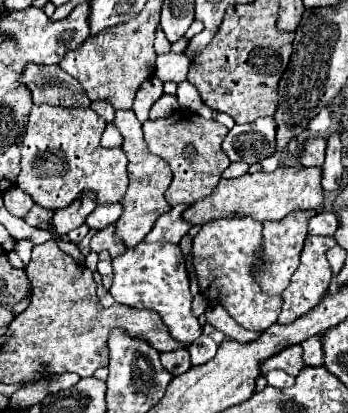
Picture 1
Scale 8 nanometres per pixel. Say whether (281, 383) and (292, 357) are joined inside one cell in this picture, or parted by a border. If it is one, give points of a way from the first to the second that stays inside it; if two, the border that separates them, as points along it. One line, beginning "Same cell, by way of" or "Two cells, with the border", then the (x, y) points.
Two cells, with the border (265, 375), (268, 374), (270, 371), (279, 369), (285, 371), (288, 375), (291, 375), (295, 378)

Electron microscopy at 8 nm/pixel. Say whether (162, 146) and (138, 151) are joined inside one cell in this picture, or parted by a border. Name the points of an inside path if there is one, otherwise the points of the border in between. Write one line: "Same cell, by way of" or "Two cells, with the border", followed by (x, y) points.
Two cells, with the border (143, 124), (144, 139), (148, 144), (148, 149), (154, 155), (162, 157), (172, 170), (173, 179), (165, 192), (166, 201), (172, 207)

